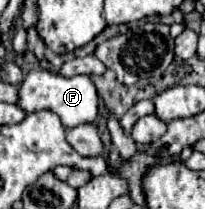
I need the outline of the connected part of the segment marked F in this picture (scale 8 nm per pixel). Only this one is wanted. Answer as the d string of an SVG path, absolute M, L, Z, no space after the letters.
M46 69L30 71L26 73L24 81L18 89L18 105L26 113L36 113L42 109L54 111L64 127L78 127L82 123L94 123L98 115L98 95L96 87L90 81L88 75L76 75L76 77L62 77L60 73L52 73Z

